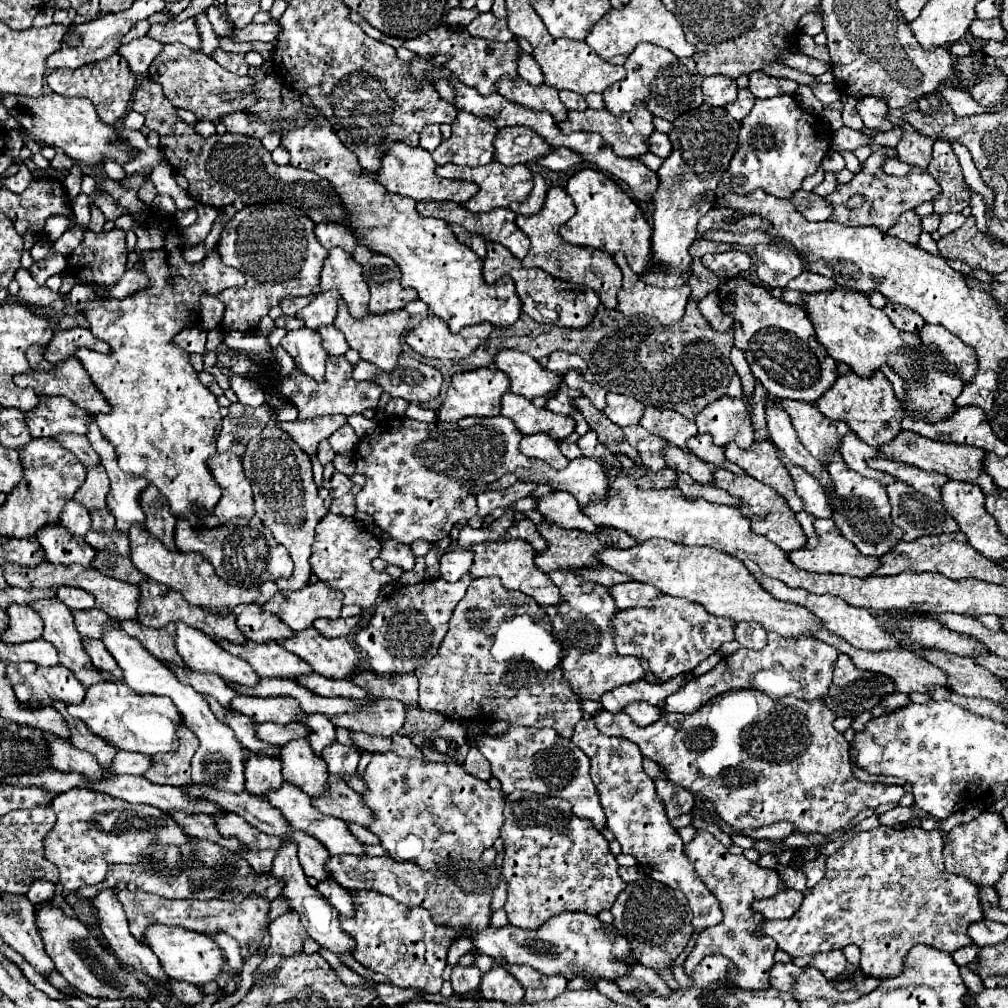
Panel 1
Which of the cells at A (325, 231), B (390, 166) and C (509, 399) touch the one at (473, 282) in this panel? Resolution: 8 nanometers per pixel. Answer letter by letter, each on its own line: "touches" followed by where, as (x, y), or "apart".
A: touches (355, 236)
B: touches (394, 192)
C: apart

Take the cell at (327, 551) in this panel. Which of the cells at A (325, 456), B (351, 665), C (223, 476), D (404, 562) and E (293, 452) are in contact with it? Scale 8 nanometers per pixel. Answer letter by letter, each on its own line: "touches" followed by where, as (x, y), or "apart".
A: apart
B: apart
C: apart
D: touches (380, 549)
E: touches (313, 542)

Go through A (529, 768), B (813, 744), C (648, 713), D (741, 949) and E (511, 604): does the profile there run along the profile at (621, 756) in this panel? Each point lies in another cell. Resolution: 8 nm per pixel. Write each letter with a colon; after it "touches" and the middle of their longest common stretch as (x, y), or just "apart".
A: touches (591, 779)
B: touches (617, 736)
C: apart
D: touches (705, 887)
E: touches (574, 727)

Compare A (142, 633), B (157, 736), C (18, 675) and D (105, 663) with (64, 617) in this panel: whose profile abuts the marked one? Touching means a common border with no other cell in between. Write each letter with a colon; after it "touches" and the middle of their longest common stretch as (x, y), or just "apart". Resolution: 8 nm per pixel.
A: apart
B: touches (95, 684)
C: touches (73, 675)
D: touches (88, 656)

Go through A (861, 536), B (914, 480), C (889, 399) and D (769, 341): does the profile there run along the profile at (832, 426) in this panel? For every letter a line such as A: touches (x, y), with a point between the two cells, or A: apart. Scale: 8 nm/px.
A: touches (830, 454)
B: apart
C: touches (832, 419)
D: touches (797, 399)

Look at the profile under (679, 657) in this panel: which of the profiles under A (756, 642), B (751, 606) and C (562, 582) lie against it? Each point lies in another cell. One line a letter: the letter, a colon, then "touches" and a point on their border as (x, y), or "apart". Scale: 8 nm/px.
A: touches (734, 631)
B: touches (701, 606)
C: touches (614, 640)

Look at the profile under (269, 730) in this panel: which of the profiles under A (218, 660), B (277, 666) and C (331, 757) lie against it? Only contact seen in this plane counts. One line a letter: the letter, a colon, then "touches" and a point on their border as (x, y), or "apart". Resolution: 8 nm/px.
A: apart
B: apart
C: apart

